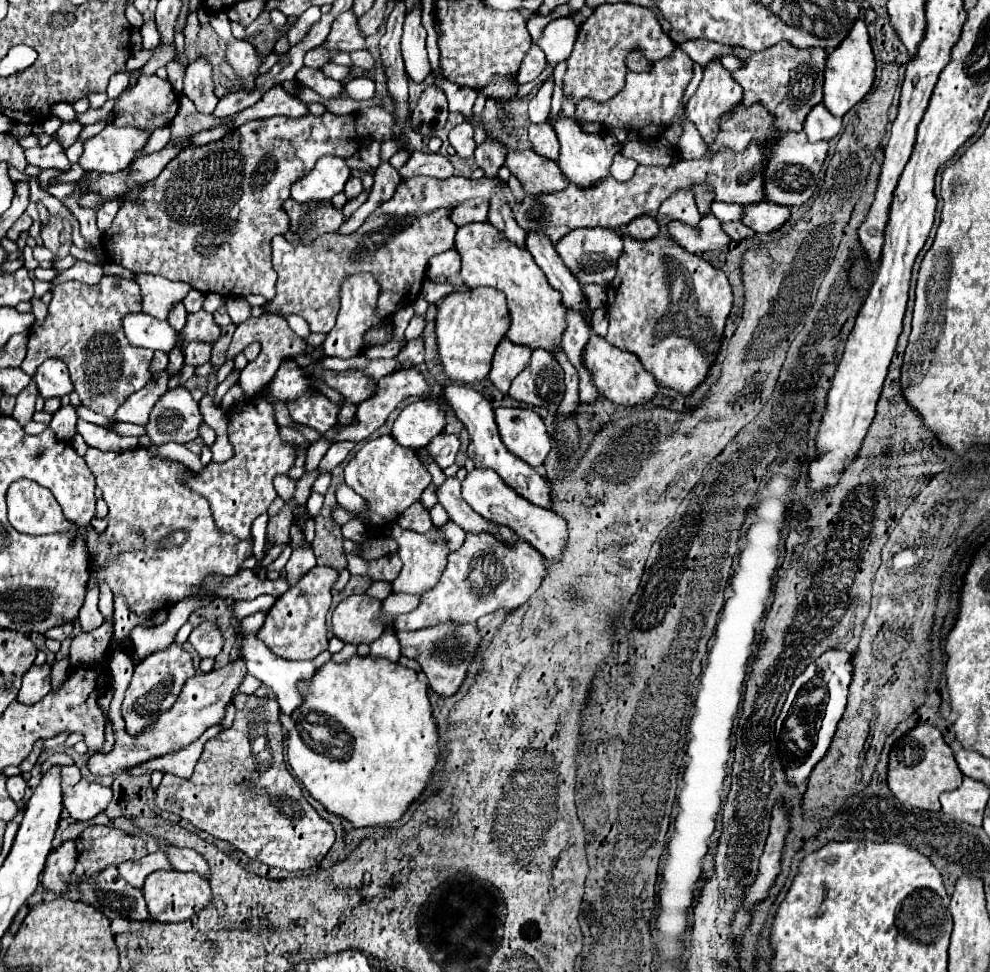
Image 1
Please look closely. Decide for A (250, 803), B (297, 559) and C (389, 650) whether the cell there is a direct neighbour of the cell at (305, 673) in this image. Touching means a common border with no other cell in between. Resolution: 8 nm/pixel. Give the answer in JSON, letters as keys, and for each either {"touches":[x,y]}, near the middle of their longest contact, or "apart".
{"A":{"touches":[278,704]},"B":"apart","C":"apart"}

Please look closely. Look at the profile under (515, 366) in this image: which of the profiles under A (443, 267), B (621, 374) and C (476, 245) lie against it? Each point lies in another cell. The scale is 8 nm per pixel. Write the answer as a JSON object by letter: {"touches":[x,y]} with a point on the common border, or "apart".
{"A":"apart","B":"apart","C":{"touches":[518,344]}}

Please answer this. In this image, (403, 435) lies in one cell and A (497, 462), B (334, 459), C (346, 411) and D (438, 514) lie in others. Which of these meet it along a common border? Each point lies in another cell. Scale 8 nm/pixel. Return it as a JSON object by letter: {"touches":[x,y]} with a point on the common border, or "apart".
{"A":{"touches":[446,401]},"B":"apart","C":"apart","D":"apart"}

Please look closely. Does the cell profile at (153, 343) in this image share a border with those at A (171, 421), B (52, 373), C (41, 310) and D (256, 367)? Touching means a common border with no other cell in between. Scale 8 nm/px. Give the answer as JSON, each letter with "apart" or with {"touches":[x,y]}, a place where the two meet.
{"A":"apart","B":"apart","C":"apart","D":"apart"}

